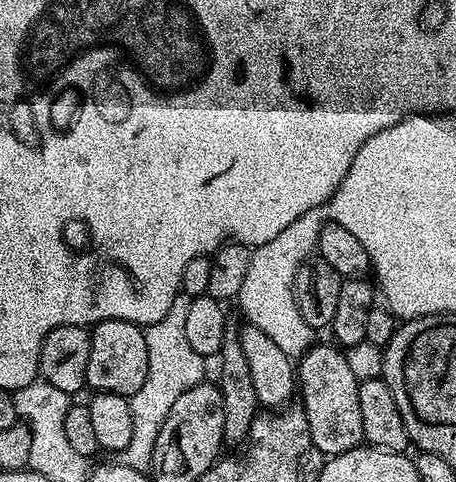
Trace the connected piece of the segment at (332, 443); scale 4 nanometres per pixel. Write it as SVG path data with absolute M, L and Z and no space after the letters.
M311 344L310 350L296 365L296 385L300 390L300 397L302 393L300 408L308 419L312 443L316 443L323 455L343 453L363 444L358 394L359 374L354 374L349 359L342 354L345 352L333 344L330 345Z

